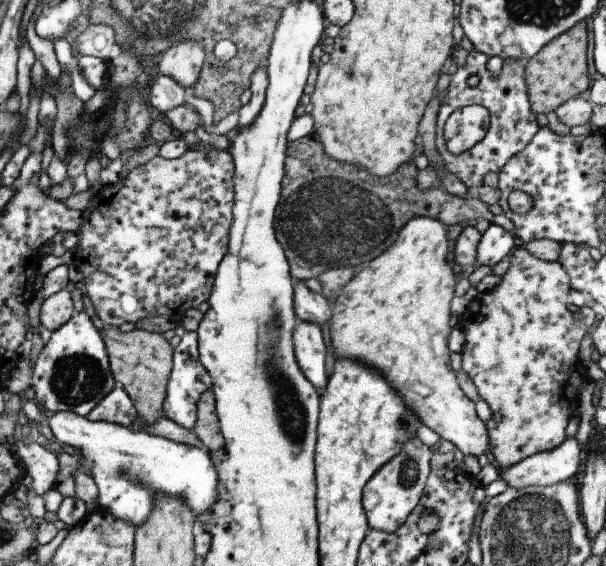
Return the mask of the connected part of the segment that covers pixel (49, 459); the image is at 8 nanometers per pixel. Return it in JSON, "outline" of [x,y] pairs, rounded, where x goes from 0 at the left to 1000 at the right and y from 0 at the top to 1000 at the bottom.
{"outline":[[[36,779],[26,781],[26,802],[36,814],[43,836],[53,843],[50,860],[69,876],[78,866],[92,859],[92,837],[96,837],[96,813],[91,804],[73,795],[63,783],[40,784]]]}

